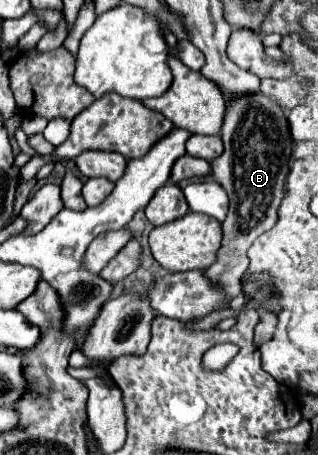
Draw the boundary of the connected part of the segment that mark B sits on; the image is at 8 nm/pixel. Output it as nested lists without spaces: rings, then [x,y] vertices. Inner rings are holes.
[[[255,94],[227,104],[221,138],[225,152],[211,162],[211,178],[215,178],[227,192],[229,212],[223,222],[223,242],[217,260],[205,274],[209,280],[221,284],[229,298],[235,298],[241,294],[243,274],[249,266],[249,246],[277,220],[277,208],[289,174],[291,134],[283,108],[265,94]]]

